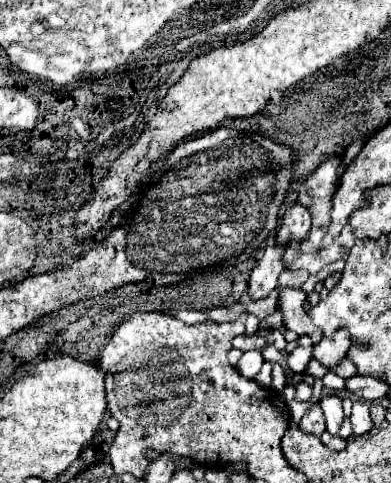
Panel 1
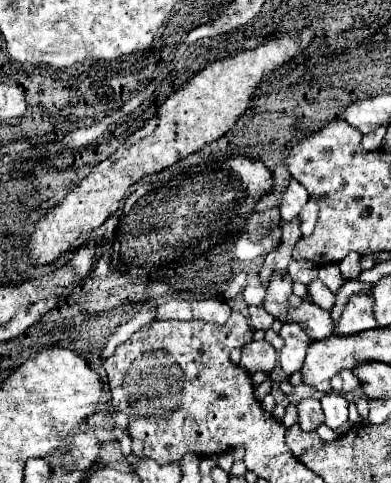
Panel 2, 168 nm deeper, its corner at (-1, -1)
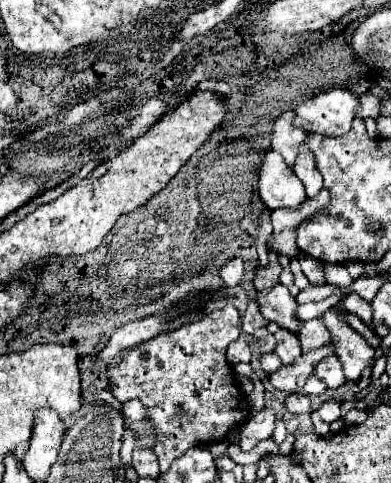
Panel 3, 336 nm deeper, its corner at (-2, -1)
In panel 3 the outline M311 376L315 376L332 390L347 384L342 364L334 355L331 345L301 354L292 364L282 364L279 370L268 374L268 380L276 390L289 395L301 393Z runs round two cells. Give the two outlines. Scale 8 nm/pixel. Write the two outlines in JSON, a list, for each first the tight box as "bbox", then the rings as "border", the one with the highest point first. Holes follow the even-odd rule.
[{"bbox":[268,345,334,395],"border":[[[331,345],[311,350],[306,354],[301,354],[292,364],[282,364],[279,370],[269,373],[268,380],[276,390],[284,391],[287,395],[301,393],[306,381],[313,376],[314,366],[318,361],[331,355],[334,355]]]},{"bbox":[313,355,347,390],"border":[[[335,355],[326,356],[314,366],[313,376],[322,381],[328,389],[336,390],[347,384],[342,364]]]}]

